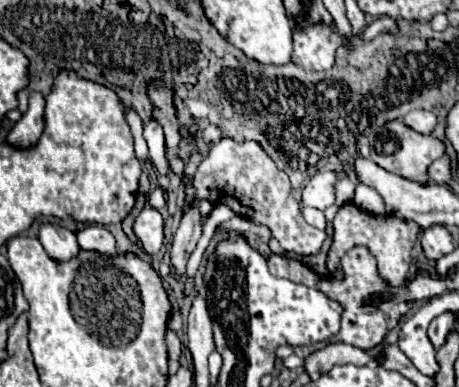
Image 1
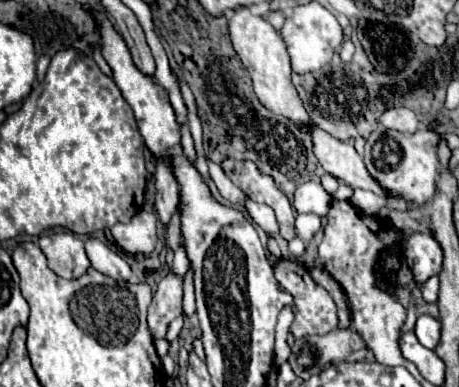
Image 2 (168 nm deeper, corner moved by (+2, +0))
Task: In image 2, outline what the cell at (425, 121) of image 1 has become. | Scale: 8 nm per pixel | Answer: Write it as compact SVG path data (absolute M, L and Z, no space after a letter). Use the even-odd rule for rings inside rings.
M388 108L378 116L378 124L384 128L392 128L398 132L412 134L418 130L420 122L416 120L414 112L408 108Z

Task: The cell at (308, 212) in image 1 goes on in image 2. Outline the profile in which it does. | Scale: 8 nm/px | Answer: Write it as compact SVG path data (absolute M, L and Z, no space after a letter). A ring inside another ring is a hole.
M298 214L296 216L296 236L302 238L304 242L310 242L310 238L314 236L314 232L320 228L320 218L318 216L304 216L304 214Z

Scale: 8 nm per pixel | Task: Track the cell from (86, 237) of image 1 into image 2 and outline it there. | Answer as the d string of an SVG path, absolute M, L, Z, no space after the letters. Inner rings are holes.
M90 238L86 242L86 254L92 262L92 268L96 268L98 272L114 278L114 280L132 280L132 270L128 266L126 255L110 247L107 243L100 242Z

